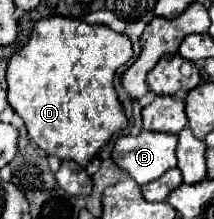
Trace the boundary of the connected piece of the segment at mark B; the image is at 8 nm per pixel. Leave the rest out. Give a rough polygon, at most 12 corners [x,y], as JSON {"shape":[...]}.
{"shape":[[119,136],[115,162],[143,186],[177,166],[177,136]]}

